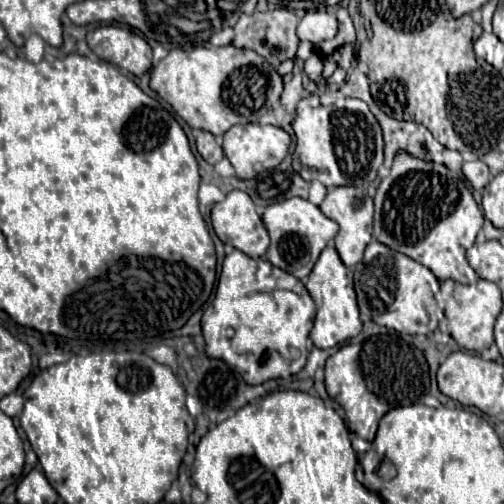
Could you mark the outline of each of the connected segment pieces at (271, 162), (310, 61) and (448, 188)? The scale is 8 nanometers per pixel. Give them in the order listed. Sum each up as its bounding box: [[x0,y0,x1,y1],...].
[[222,123,290,179],[304,53,324,83],[374,151,484,281]]

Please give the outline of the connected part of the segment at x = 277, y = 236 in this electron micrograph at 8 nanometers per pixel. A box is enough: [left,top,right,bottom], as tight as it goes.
[262,197,338,279]

